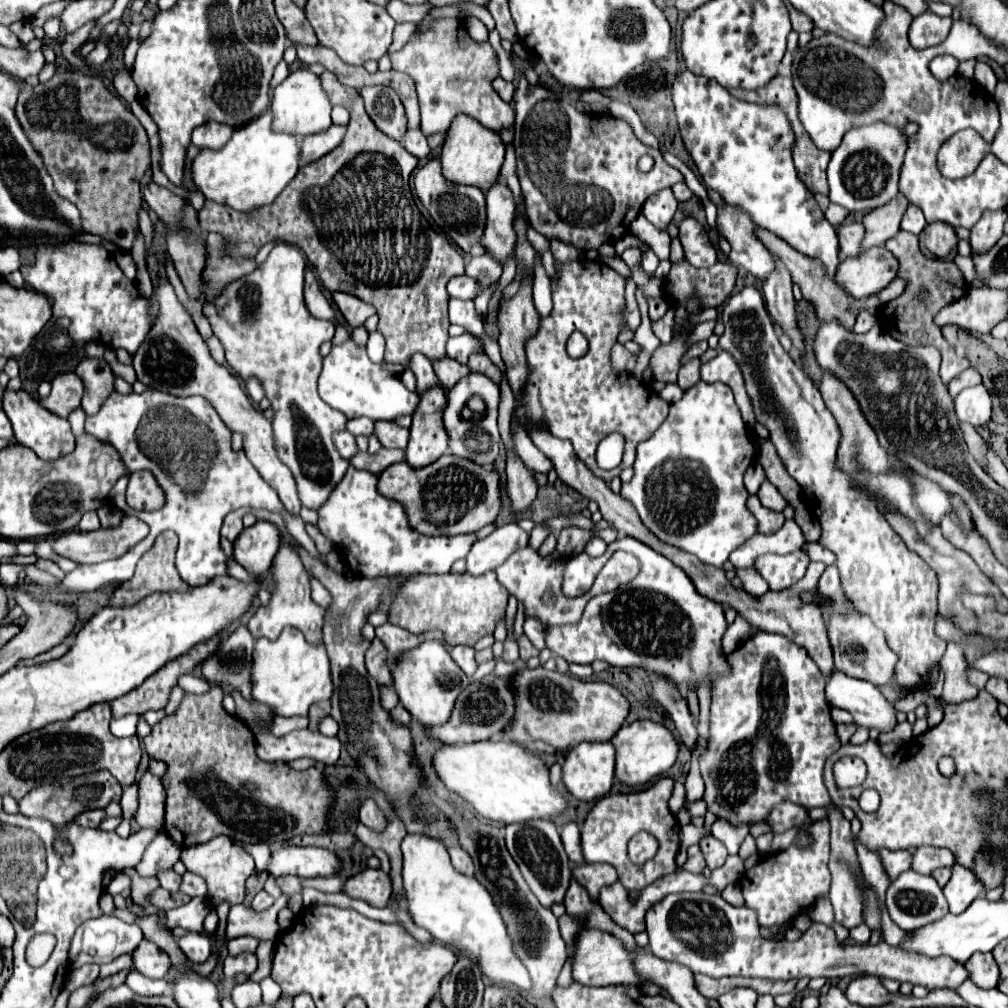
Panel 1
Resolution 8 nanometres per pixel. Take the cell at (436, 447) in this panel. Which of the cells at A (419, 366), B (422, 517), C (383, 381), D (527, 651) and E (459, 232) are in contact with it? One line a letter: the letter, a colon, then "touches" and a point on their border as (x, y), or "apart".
A: touches (431, 387)
B: touches (426, 465)
C: touches (417, 405)
D: apart
E: apart

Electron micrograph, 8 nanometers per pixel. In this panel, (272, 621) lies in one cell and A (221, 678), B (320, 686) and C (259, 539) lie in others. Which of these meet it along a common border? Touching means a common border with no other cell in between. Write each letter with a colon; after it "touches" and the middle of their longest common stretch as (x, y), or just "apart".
A: touches (250, 632)
B: touches (293, 627)
C: touches (275, 552)

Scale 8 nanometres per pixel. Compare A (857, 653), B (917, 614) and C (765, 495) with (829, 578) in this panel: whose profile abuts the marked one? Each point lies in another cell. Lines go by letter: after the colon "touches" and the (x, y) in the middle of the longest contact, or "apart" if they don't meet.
A: touches (842, 611)
B: touches (840, 585)
C: apart

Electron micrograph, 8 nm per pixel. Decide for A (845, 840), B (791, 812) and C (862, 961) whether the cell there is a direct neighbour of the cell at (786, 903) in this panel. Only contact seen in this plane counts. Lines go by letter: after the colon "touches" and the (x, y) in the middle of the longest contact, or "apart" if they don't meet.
A: touches (829, 855)
B: touches (812, 839)
C: touches (756, 914)

